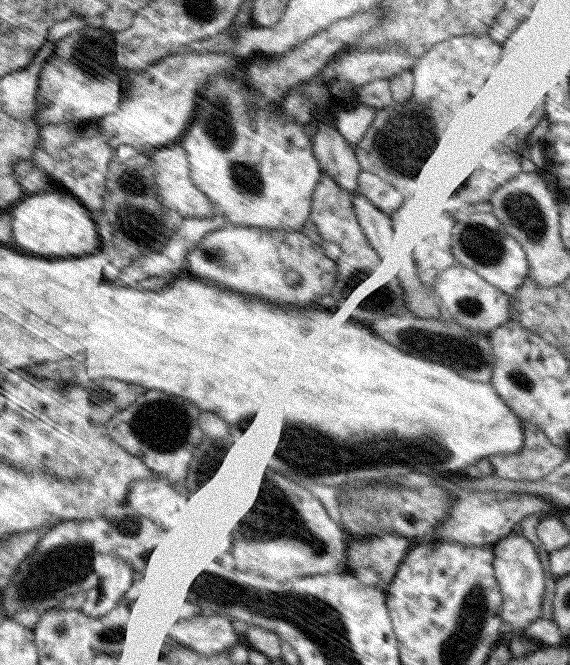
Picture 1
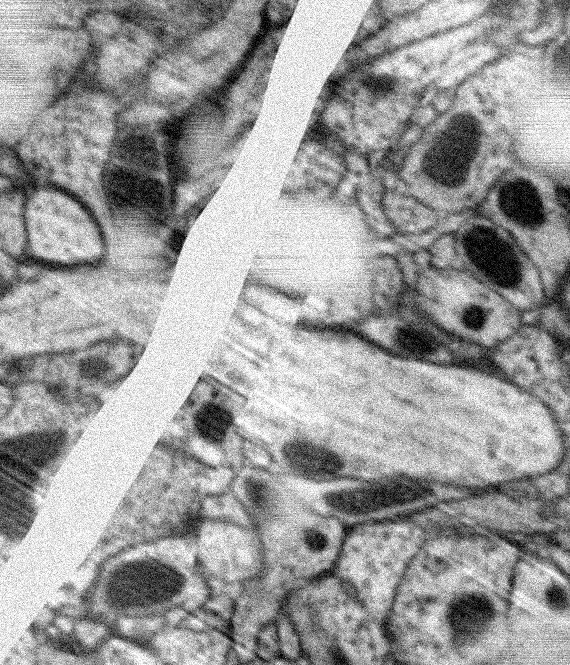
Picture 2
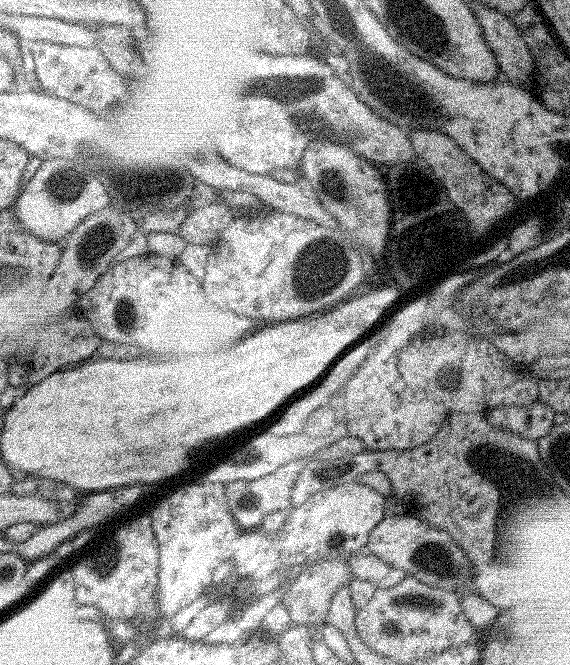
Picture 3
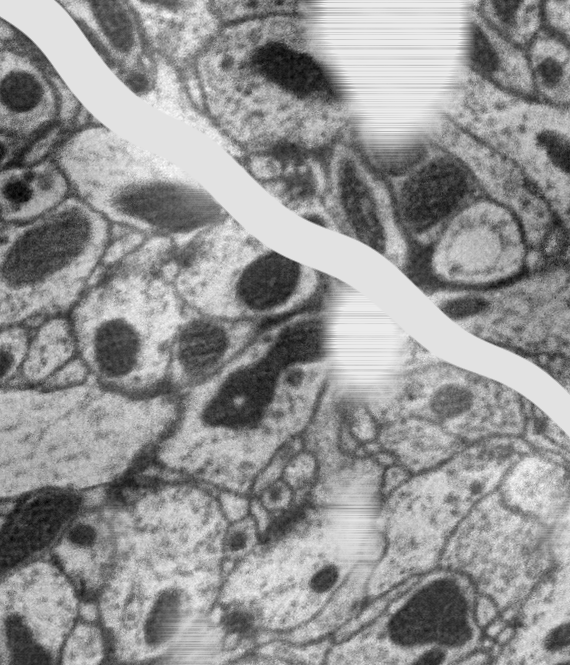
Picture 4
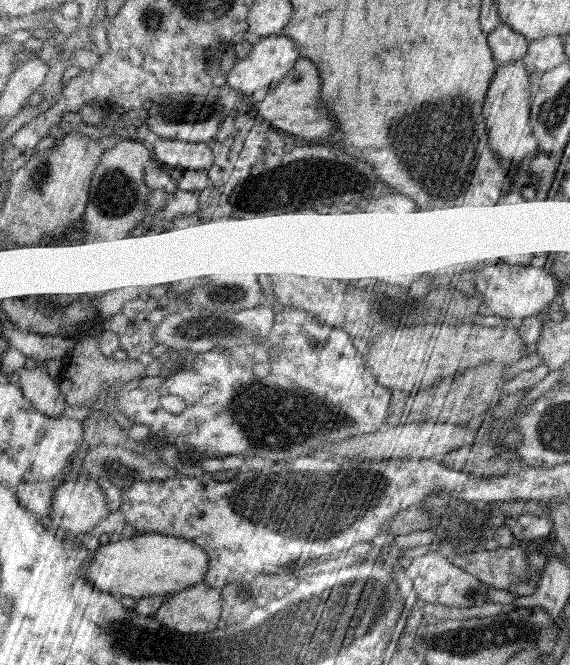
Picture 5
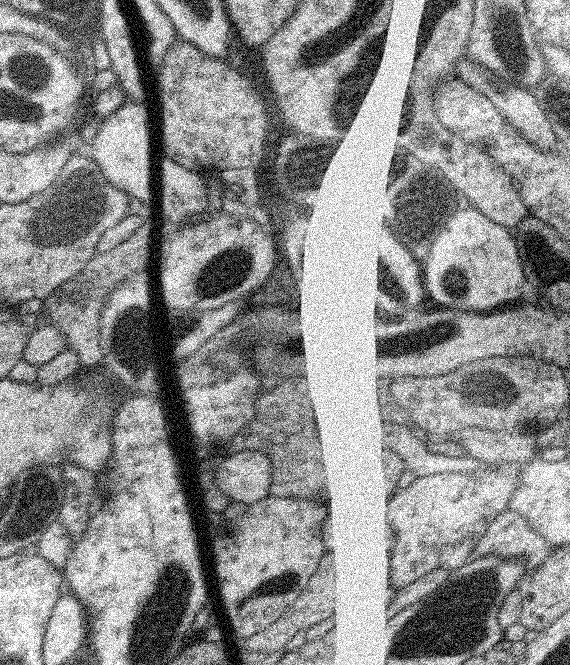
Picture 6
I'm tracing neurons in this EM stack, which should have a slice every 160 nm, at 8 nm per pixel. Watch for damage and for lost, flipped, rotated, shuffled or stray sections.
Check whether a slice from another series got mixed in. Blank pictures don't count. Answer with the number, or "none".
5

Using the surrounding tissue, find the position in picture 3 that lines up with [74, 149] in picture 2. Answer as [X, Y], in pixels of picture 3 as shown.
[484, 200]

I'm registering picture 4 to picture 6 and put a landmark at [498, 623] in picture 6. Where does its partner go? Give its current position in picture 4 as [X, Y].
[469, 622]

